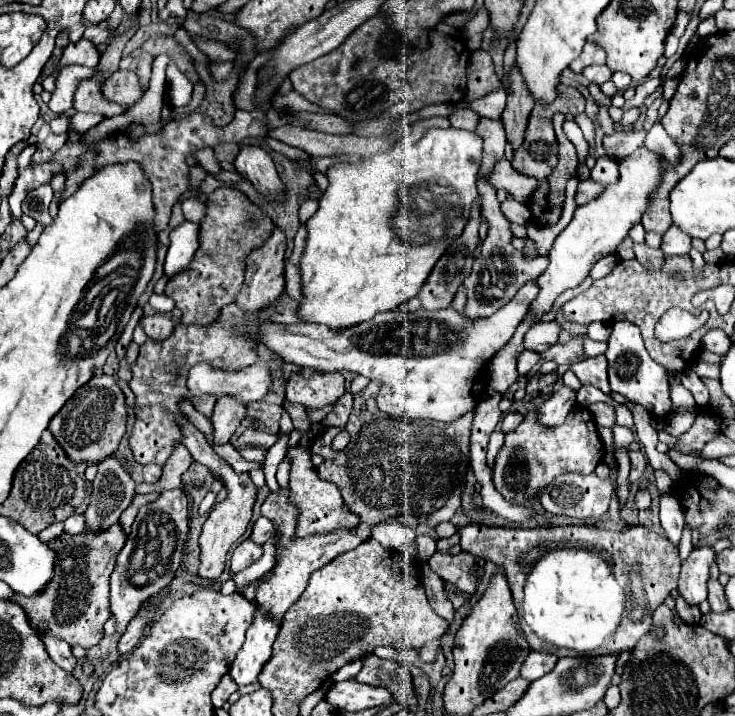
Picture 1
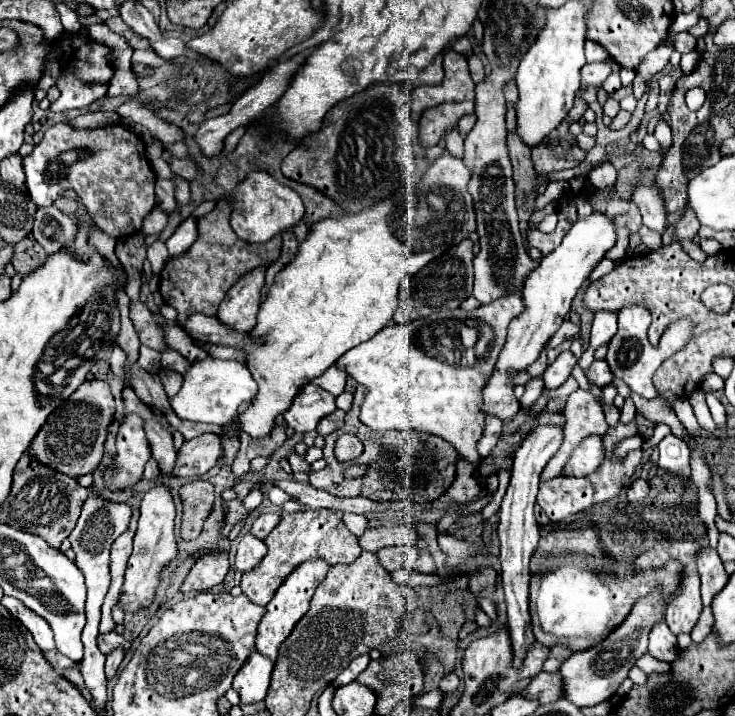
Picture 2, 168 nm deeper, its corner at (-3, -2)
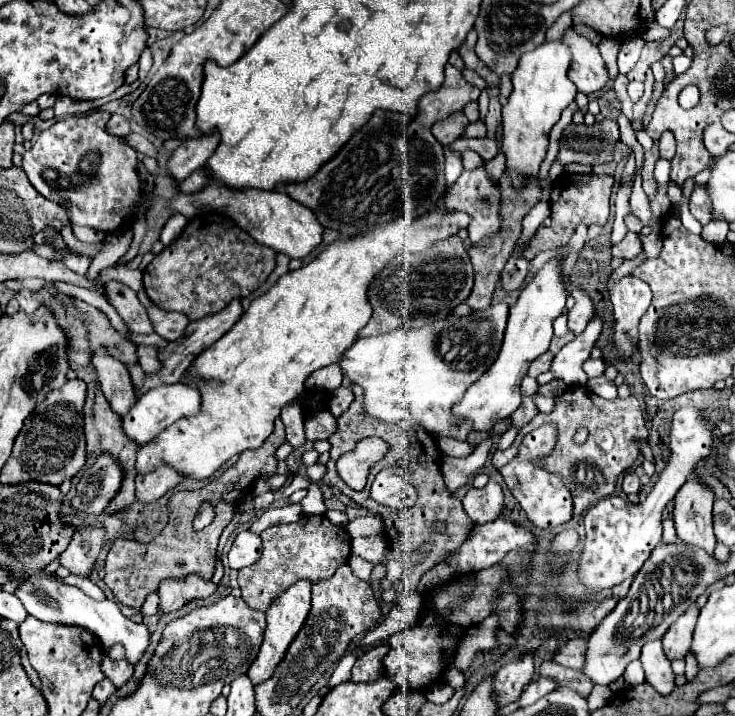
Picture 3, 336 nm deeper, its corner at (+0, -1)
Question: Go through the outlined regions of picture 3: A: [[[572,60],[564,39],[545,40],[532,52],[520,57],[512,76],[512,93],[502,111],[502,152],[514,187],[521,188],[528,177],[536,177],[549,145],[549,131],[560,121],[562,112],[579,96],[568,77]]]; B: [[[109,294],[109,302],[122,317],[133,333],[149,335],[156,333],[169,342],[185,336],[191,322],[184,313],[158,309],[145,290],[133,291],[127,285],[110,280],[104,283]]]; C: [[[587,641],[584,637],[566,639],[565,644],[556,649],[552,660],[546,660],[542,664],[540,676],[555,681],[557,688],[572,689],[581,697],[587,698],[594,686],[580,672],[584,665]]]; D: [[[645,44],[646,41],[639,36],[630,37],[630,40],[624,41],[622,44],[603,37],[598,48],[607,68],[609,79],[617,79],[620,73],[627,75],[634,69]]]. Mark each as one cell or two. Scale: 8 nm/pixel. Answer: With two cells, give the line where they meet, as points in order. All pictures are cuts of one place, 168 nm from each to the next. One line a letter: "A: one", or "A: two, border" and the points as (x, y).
A: one
B: two, border (137, 292), (136, 295), (150, 318), (154, 331)
C: two, border (552, 659), (563, 666), (579, 670)
D: two, border (621, 44), (617, 51), (616, 61), (619, 73)

